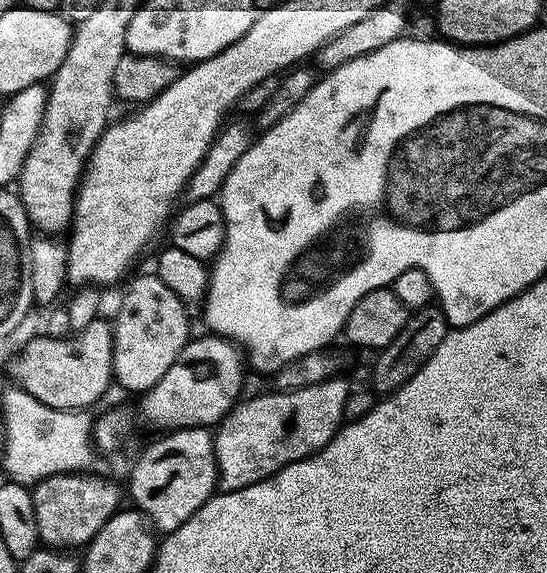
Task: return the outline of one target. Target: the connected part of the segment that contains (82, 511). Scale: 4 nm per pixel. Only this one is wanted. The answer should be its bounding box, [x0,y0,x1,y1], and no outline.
[31,472,124,549]

